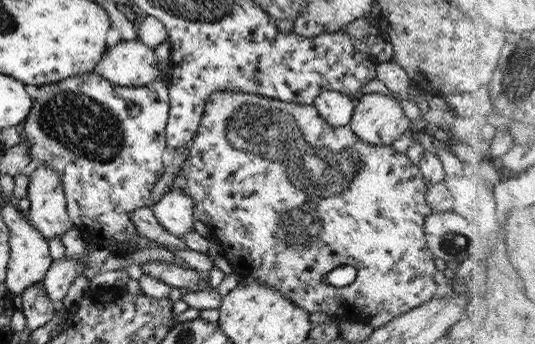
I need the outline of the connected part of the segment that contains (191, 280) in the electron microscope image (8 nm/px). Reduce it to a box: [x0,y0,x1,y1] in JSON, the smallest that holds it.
[141,263,209,292]

